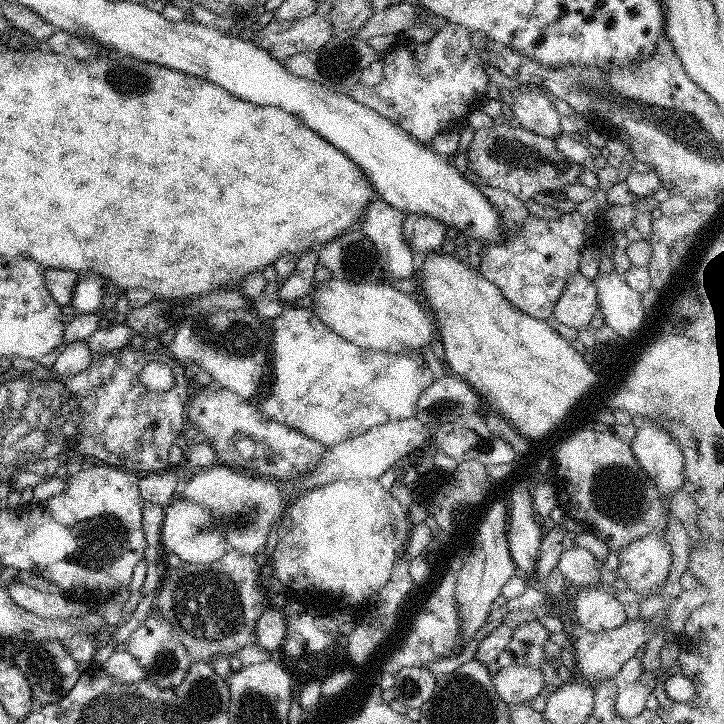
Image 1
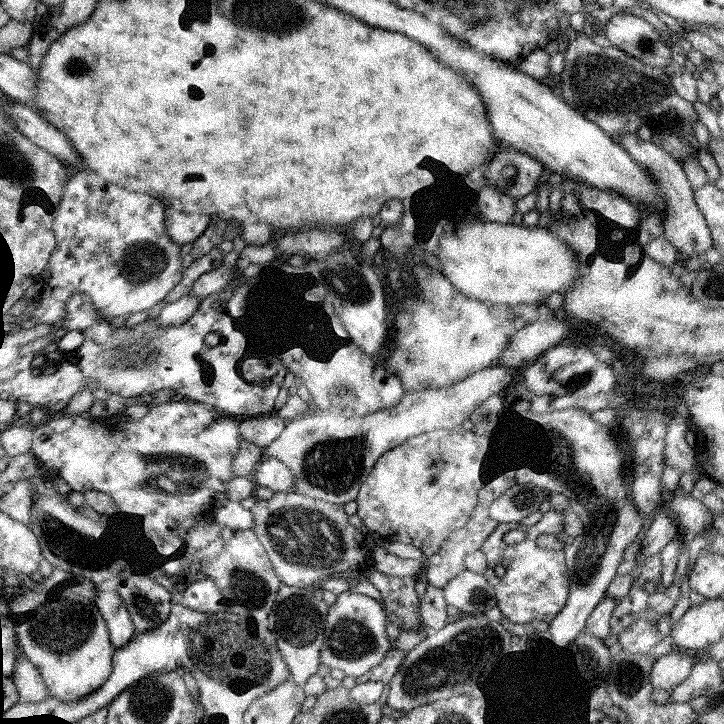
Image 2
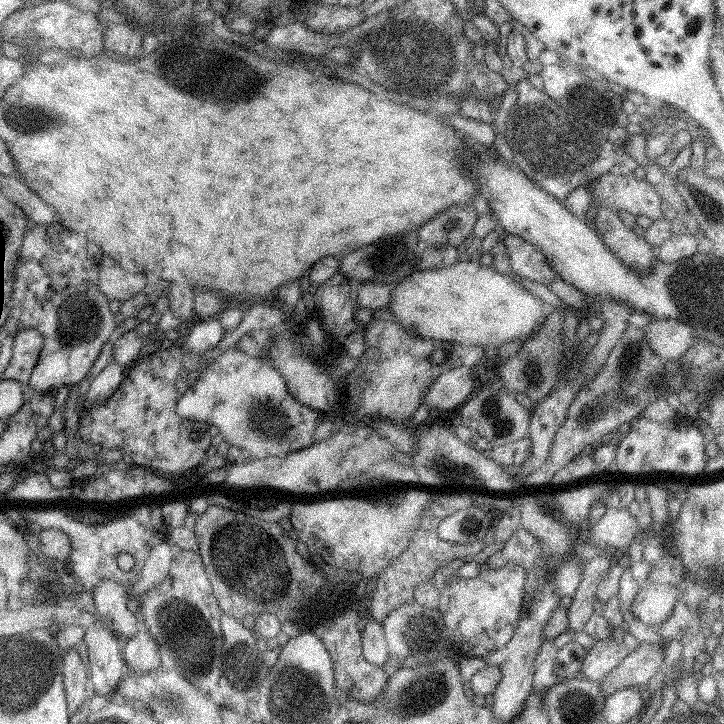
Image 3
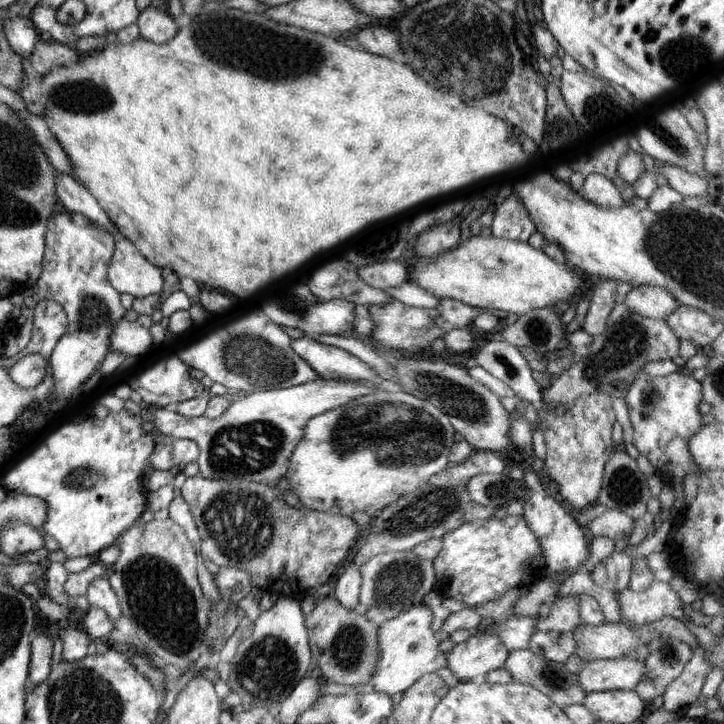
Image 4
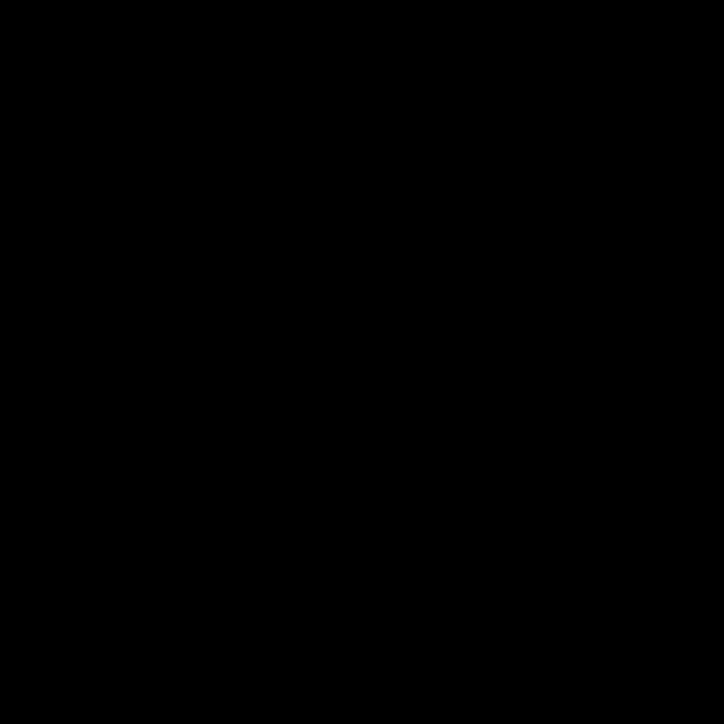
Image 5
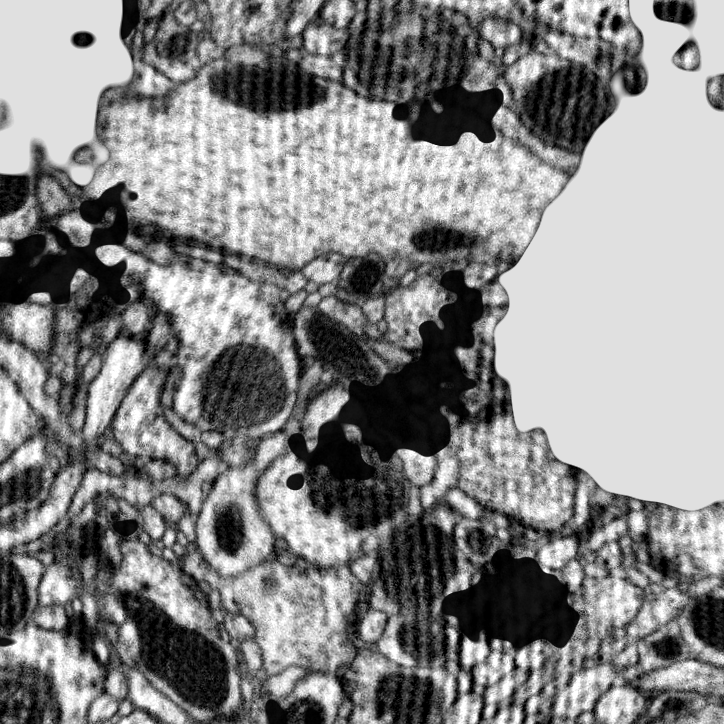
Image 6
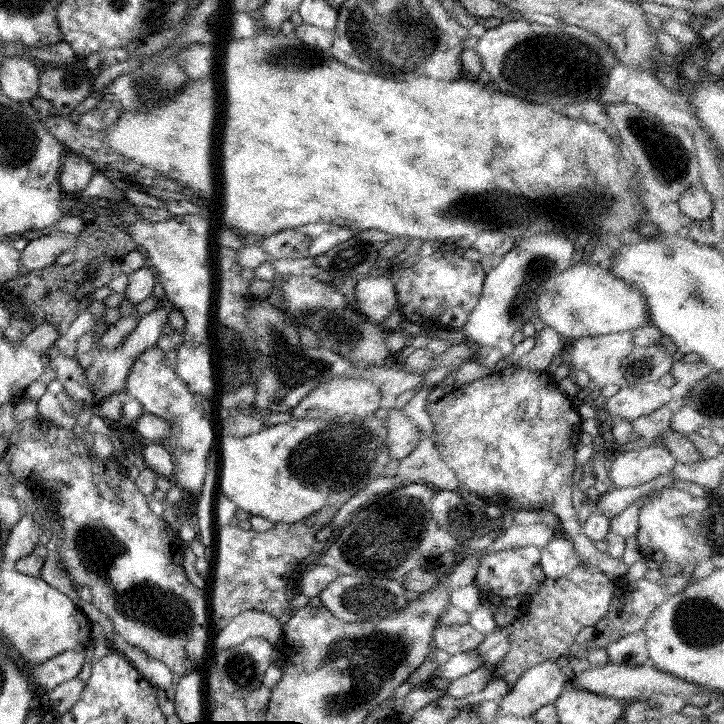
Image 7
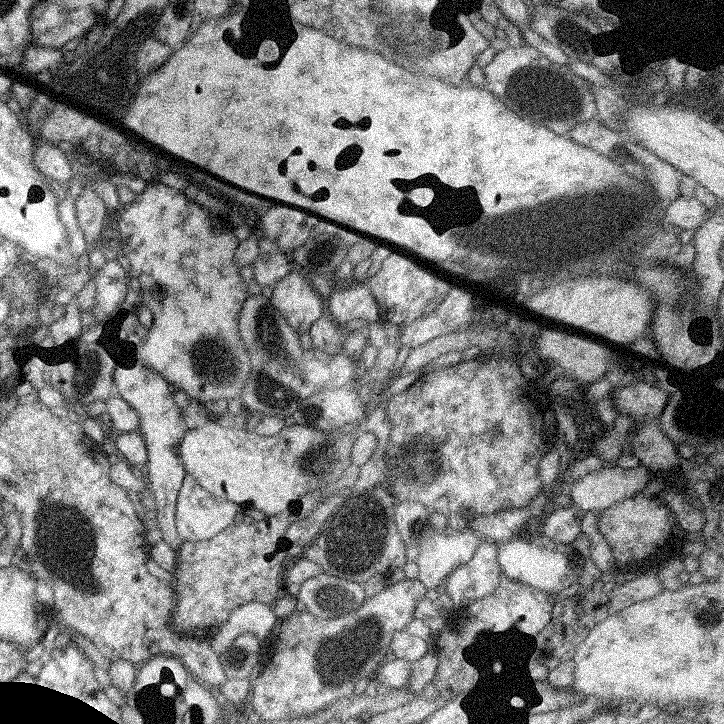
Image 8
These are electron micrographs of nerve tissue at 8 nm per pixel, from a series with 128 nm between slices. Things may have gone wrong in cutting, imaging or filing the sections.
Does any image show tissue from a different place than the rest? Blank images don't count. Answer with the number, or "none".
none

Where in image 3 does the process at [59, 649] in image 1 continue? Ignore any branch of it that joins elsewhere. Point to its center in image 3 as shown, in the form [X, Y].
[106, 649]

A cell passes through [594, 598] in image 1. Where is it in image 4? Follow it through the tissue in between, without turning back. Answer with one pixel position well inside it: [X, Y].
[657, 601]

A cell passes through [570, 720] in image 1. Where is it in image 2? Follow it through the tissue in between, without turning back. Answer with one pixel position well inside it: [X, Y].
[667, 673]

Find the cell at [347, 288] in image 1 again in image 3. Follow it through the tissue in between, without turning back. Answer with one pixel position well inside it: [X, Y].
[474, 304]

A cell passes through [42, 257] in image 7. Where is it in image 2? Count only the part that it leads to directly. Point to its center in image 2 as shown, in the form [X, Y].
[184, 229]

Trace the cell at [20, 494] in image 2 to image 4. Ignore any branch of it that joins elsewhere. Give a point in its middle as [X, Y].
[17, 538]

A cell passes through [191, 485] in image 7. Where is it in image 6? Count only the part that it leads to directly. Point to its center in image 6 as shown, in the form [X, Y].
[139, 424]

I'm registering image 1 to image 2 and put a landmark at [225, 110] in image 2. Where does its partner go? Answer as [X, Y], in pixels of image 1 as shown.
[105, 180]

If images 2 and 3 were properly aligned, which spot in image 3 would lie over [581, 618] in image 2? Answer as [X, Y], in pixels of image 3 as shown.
[535, 653]

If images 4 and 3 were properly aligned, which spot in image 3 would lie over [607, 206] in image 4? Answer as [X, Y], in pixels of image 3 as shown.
[618, 251]

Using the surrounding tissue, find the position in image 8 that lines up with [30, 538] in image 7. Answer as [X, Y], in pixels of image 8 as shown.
[8, 526]

